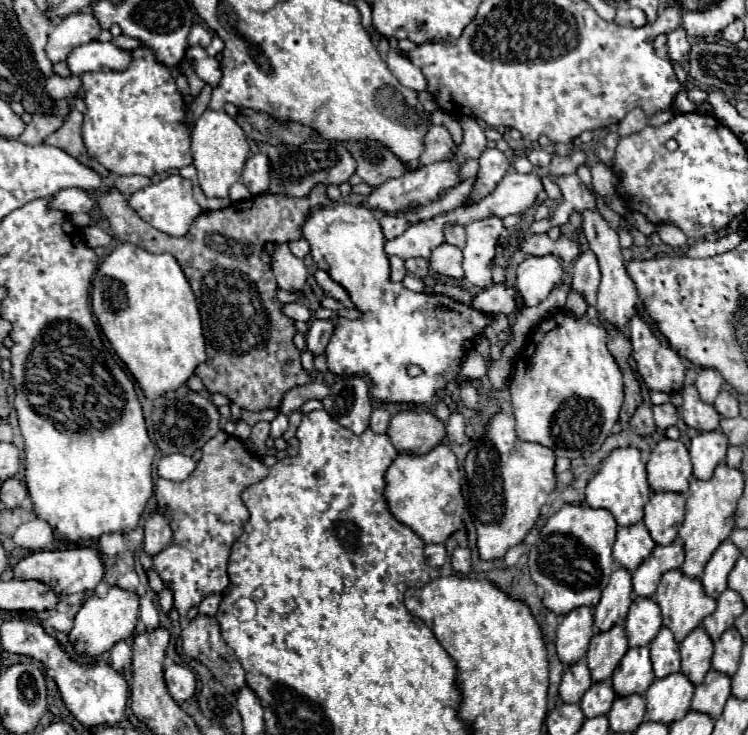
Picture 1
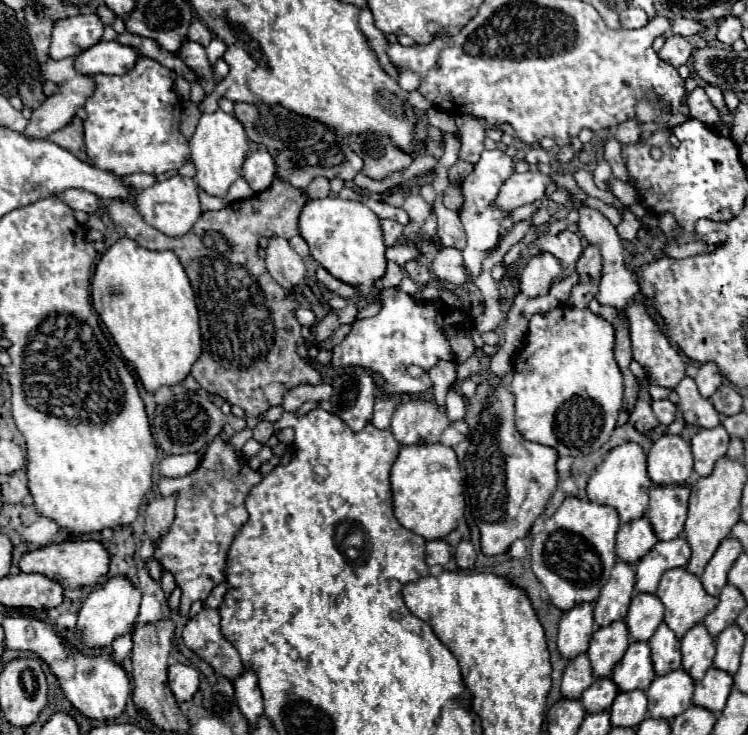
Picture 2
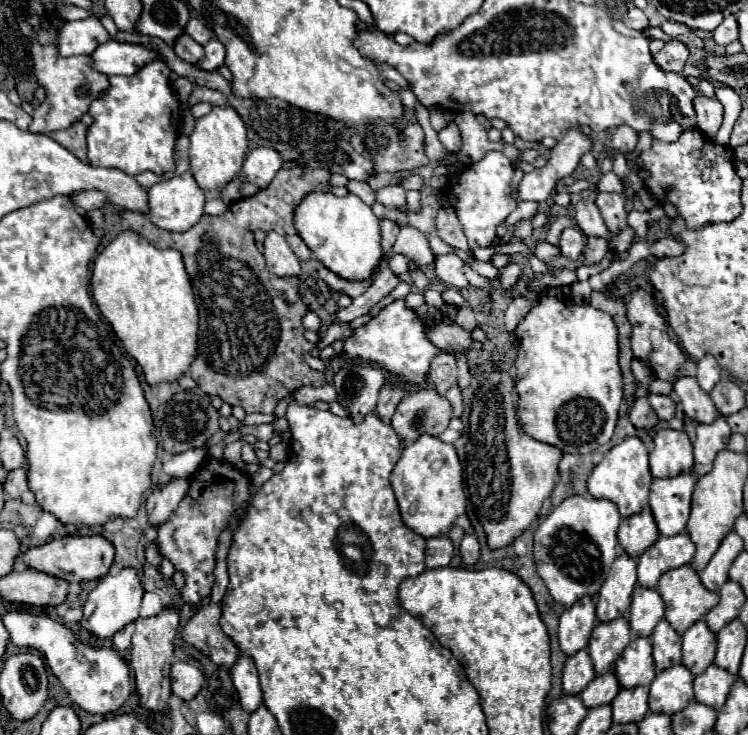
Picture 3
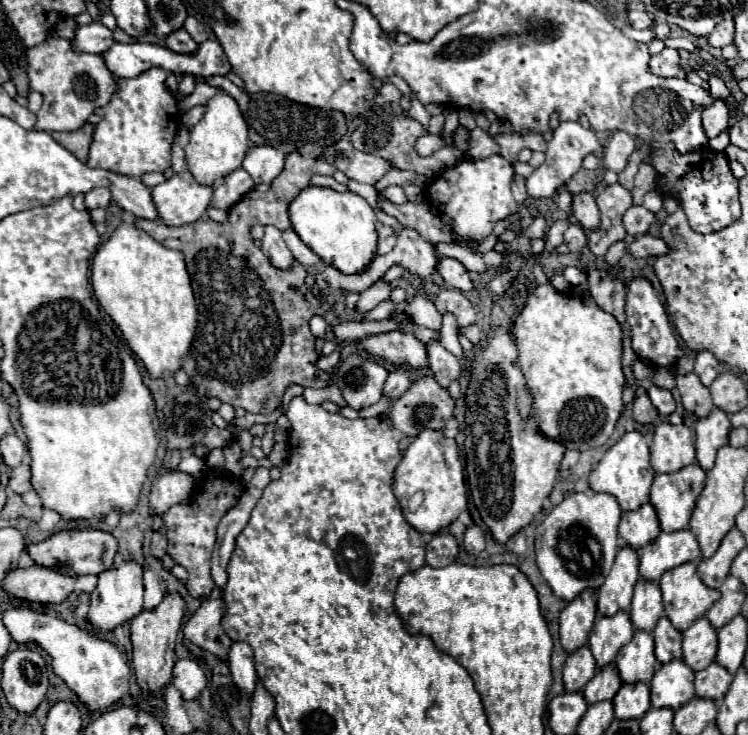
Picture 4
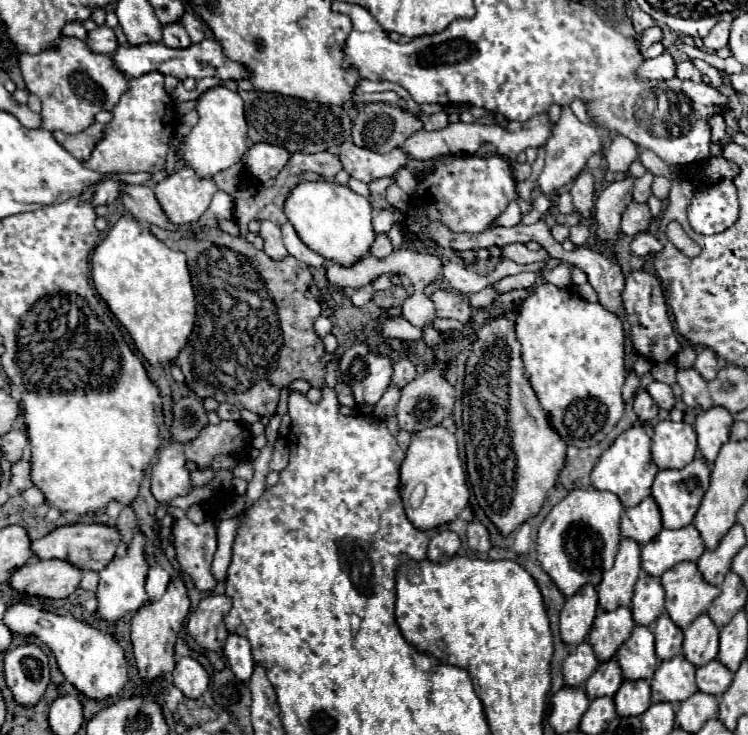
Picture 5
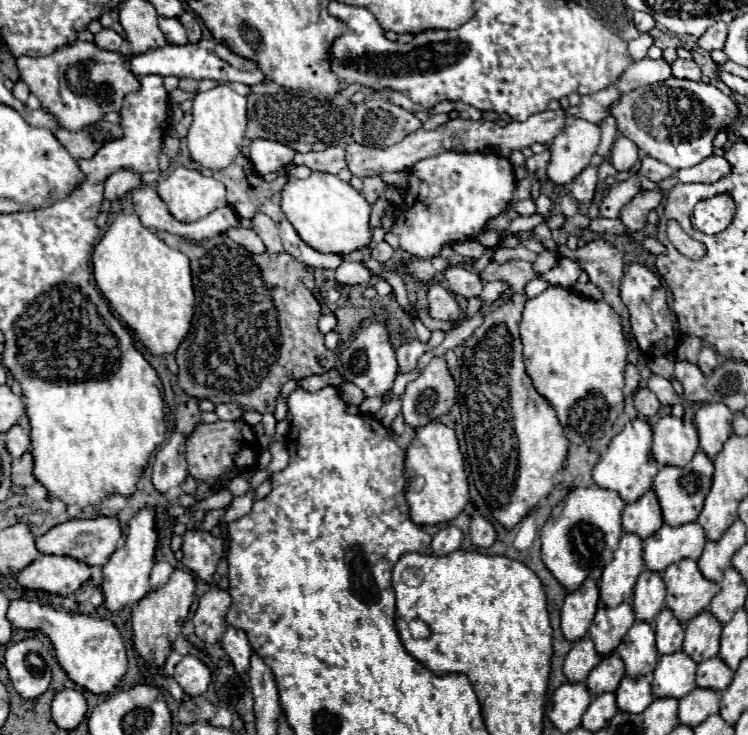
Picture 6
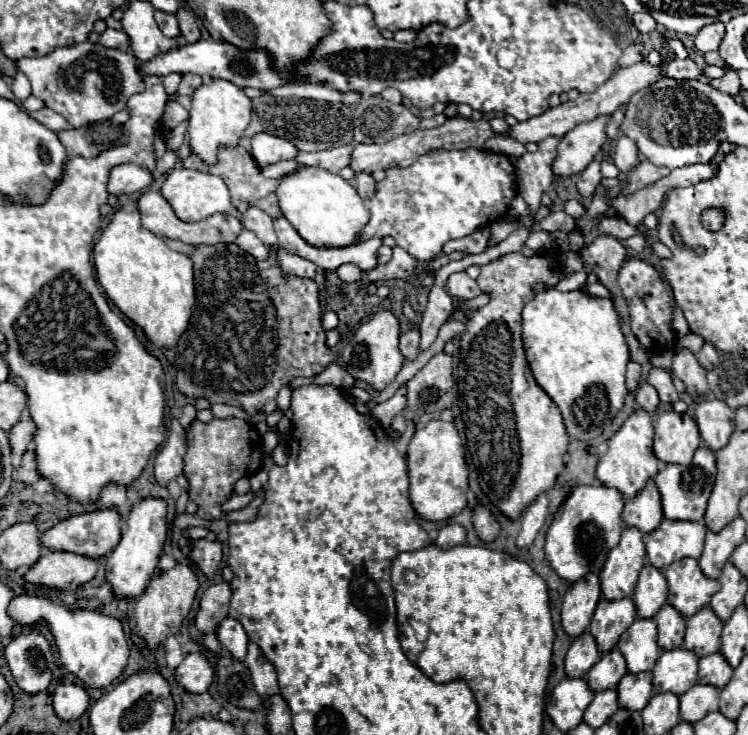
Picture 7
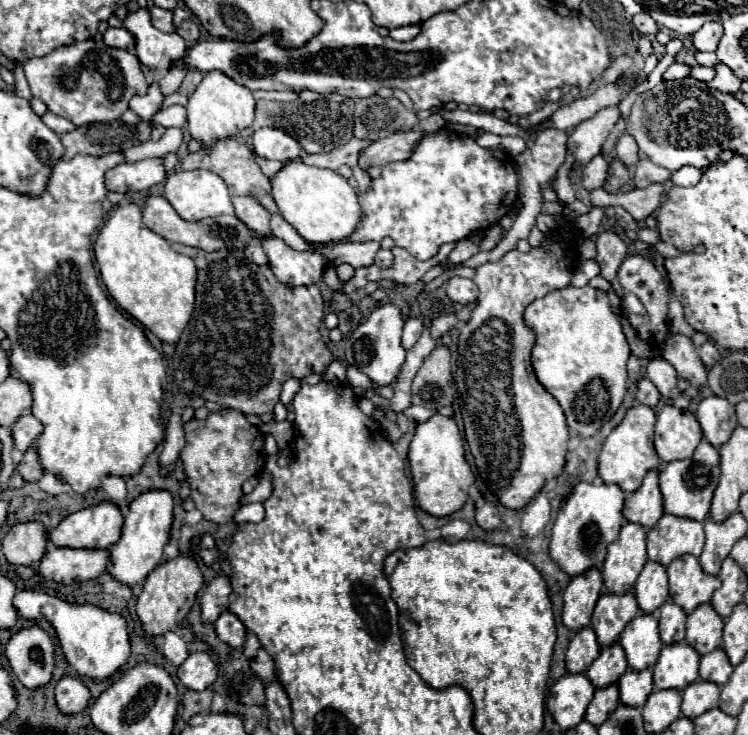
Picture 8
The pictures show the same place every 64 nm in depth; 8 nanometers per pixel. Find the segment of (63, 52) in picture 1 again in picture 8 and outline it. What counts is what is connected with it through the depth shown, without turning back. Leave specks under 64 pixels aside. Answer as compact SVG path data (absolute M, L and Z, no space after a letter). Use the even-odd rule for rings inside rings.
M108 28L104 32L104 44L112 46L112 48L122 48L122 50L128 50L128 52L134 50L132 34L126 28Z

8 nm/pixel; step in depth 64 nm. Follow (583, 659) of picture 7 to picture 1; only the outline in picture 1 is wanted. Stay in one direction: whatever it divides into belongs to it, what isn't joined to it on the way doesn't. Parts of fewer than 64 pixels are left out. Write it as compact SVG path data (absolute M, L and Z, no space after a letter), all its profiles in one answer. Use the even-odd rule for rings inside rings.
M584 660L566 668L560 684L560 698L566 704L578 704L584 692L592 686L592 678Z

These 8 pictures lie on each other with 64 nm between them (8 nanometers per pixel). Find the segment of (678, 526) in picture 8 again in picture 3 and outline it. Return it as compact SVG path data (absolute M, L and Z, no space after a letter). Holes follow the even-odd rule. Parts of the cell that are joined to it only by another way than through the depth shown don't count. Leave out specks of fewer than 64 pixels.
M676 534L676 536L660 536L652 548L648 548L640 558L638 564L638 582L646 588L656 588L660 576L666 570L690 564L694 556L694 544L688 534Z

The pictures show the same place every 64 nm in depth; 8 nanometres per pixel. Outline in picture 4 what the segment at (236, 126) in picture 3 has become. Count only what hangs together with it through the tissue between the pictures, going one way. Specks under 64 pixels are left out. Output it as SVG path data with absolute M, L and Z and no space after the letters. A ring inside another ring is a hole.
M218 92L208 104L202 120L190 130L190 142L186 146L188 170L202 186L214 186L218 180L226 178L232 170L242 166L248 150L248 126L240 116L238 104L226 92Z

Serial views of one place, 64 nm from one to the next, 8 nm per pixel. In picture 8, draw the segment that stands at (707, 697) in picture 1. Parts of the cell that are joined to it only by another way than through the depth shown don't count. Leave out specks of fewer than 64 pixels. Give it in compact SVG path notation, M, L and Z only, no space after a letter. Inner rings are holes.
M714 650L710 654L704 654L700 658L700 678L714 682L718 686L726 684L732 674L732 664L728 662L728 656L724 656L724 650Z

